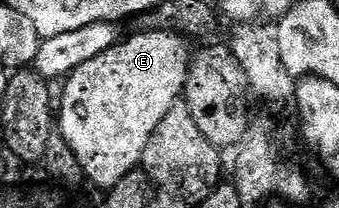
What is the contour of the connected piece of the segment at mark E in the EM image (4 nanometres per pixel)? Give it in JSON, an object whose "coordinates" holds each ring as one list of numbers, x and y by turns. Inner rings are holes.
{"coordinates":[[152,31,127,36,108,51,80,63,65,78,62,89,62,106,56,109,56,129,62,133,68,147,76,155,85,173,85,180,91,185,99,185,103,191,113,189,129,173,135,172,142,164,144,147,148,139,160,127,164,115,172,106,179,104,186,88,186,73,190,69,191,50,186,50,187,42,174,31]]}

